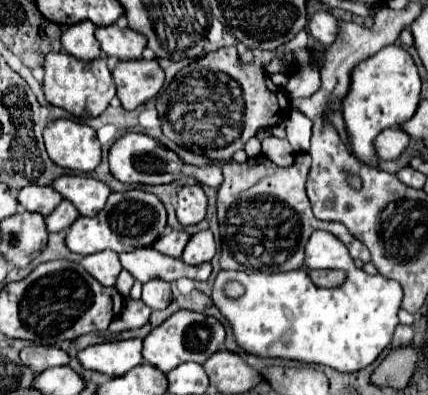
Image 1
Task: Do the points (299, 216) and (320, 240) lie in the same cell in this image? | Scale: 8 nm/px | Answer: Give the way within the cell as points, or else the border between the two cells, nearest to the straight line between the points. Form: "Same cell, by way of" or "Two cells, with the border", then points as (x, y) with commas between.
Two cells, with the border (295, 271), (297, 268), (303, 267), (307, 240), (310, 240), (315, 230), (329, 231), (332, 235), (338, 237), (348, 247), (349, 254), (355, 260)

